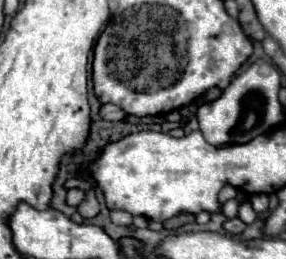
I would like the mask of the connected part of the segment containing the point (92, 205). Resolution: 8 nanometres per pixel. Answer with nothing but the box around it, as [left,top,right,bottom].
[78,190,100,218]

